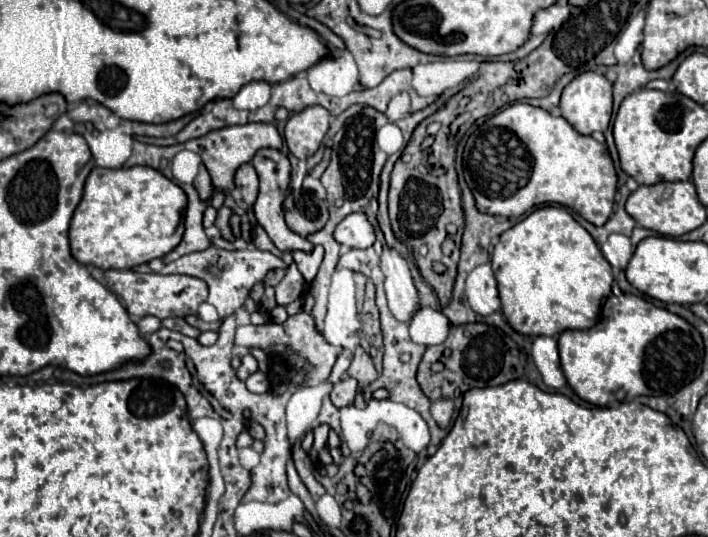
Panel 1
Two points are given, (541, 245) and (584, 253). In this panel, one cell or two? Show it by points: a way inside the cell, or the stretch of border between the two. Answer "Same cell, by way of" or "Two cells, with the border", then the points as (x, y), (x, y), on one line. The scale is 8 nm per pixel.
Same cell, by way of (563, 254)

